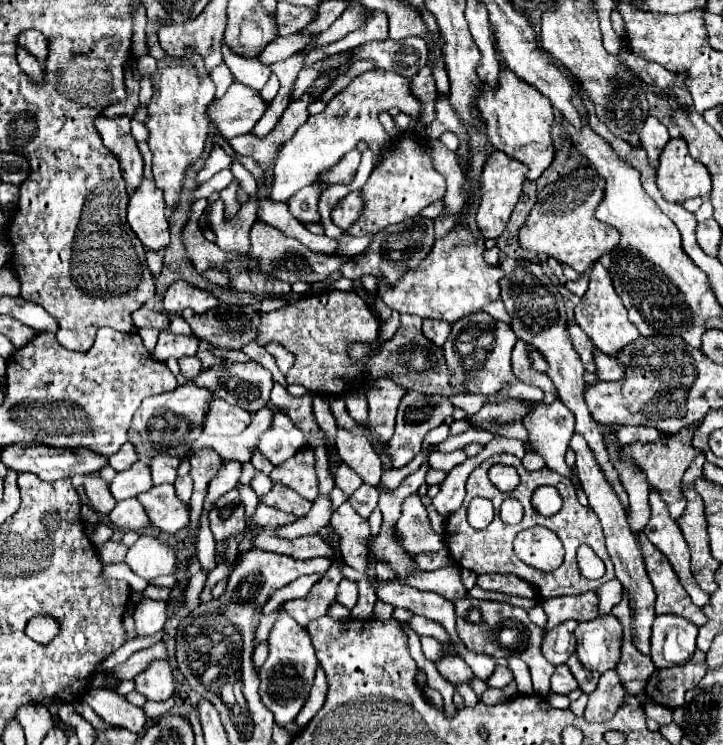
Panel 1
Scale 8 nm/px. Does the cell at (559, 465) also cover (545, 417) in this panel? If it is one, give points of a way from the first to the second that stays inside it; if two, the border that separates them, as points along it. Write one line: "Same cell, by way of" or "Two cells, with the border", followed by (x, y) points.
Same cell, by way of (549, 441)

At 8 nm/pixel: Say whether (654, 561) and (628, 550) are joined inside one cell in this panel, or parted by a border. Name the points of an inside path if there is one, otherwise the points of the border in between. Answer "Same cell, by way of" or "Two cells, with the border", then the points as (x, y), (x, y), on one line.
Two cells, with the border (637, 536), (647, 575), (655, 590), (656, 616)

